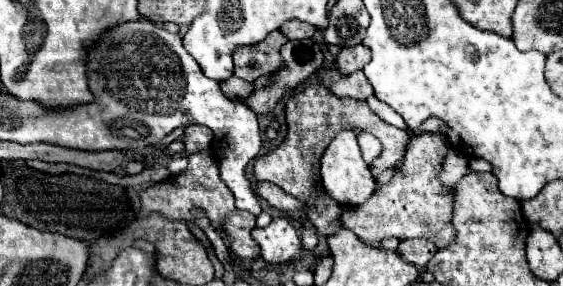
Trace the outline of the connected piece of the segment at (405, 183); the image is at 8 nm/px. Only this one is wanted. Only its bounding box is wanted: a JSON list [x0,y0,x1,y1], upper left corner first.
[341,133,455,249]

